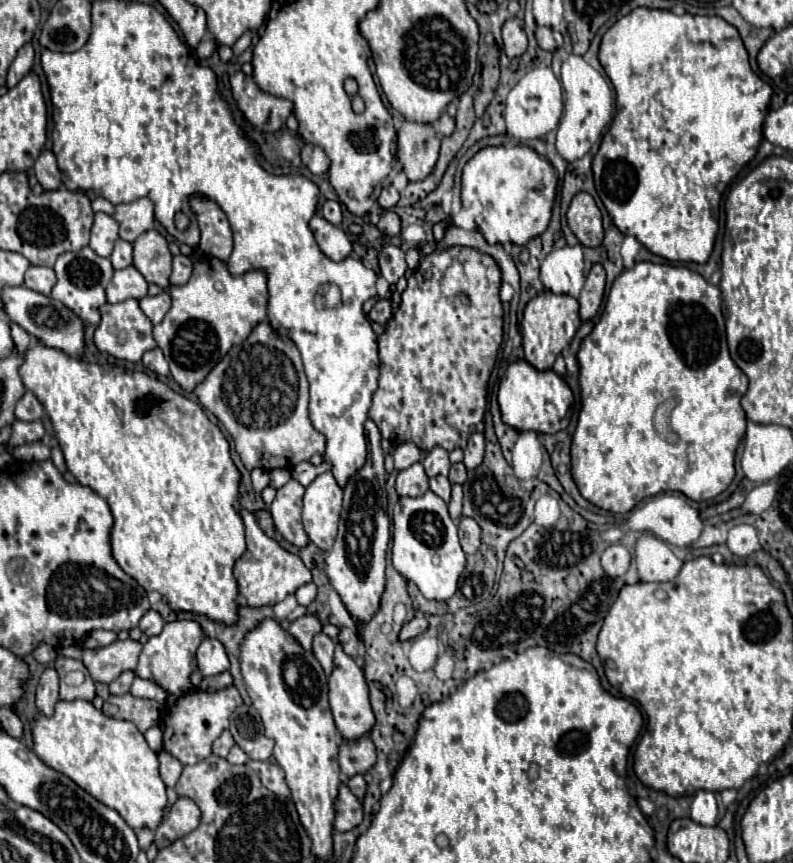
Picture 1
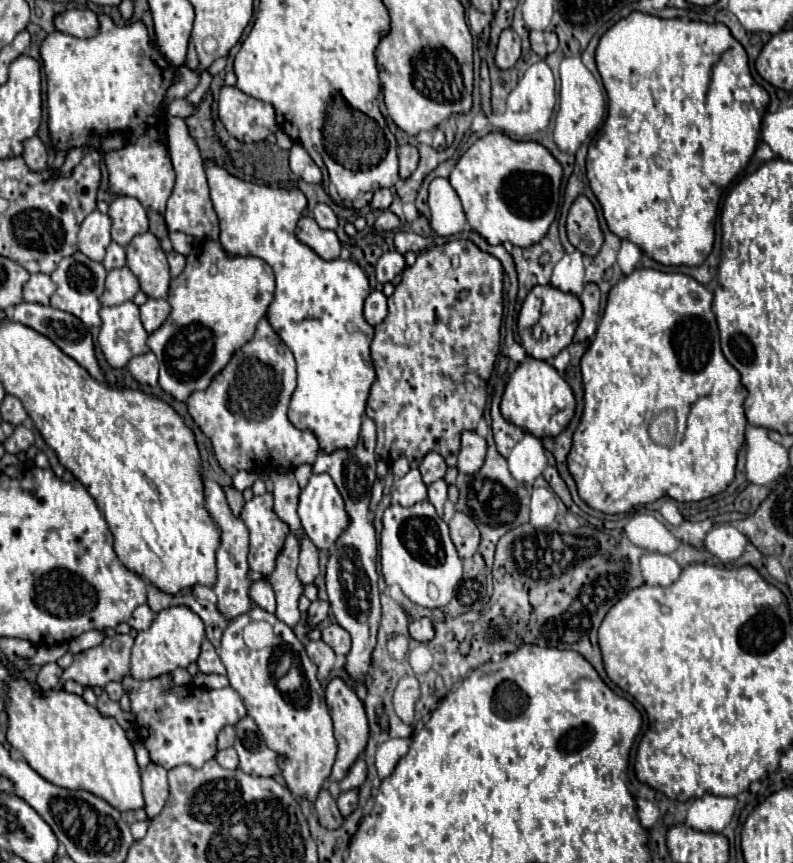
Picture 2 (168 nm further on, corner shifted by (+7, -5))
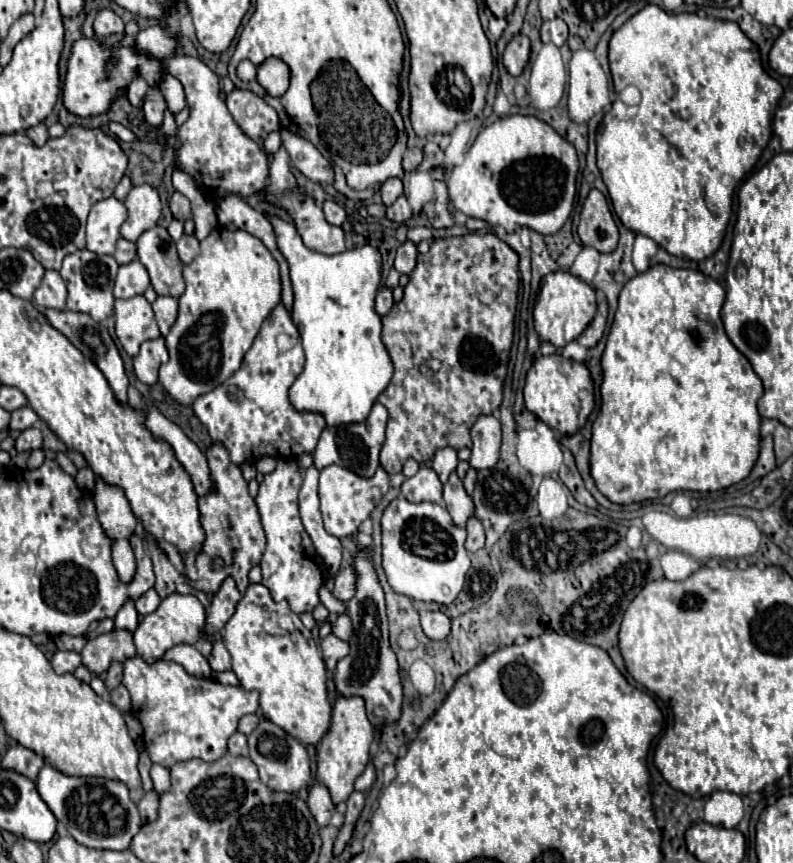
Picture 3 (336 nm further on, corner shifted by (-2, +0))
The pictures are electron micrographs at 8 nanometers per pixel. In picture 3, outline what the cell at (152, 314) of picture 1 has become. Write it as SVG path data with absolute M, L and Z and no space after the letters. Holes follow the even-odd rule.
M158 297L152 303L152 309L154 309L154 315L156 315L158 327L160 327L162 335L166 337L170 327L174 325L174 321L178 317L178 299L174 299L174 297Z

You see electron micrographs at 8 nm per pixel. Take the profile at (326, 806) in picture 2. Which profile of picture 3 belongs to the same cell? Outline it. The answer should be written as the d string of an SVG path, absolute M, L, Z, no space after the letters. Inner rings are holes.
M320 783L312 785L310 791L308 791L308 801L306 803L308 803L310 813L316 819L318 827L326 827L330 823L334 811L336 811L336 805L332 803L328 789L324 785L320 785Z

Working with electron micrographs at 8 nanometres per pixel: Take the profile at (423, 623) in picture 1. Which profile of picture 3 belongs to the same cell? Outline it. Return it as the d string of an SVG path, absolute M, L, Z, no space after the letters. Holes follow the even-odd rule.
M422 611L420 623L422 623L426 637L430 637L434 641L446 639L450 633L450 619L442 611Z

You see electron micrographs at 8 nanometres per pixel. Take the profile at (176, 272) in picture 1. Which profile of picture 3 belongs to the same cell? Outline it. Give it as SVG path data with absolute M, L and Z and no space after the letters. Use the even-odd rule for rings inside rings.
M182 235L182 239L176 243L178 245L178 255L182 259L184 265L192 263L192 259L198 255L200 247L198 247L198 239L194 235Z

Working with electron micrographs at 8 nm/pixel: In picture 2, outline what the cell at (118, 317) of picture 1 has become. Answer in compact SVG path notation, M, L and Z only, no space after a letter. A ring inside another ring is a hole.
M133 302L101 308L99 316L99 346L113 368L125 368L131 356L139 356L149 350L149 334L145 332L139 320L139 308Z

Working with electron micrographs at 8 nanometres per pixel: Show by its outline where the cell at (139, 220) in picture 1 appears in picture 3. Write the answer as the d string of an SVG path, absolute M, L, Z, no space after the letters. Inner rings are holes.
M146 183L132 187L124 205L128 209L128 219L120 227L120 235L128 241L136 241L144 231L152 229L162 213L158 191Z

